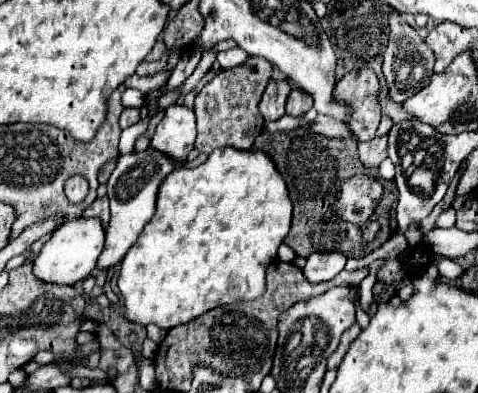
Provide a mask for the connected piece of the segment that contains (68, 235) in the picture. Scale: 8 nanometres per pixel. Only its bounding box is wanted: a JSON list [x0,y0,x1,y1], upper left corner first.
[33,217,105,285]

